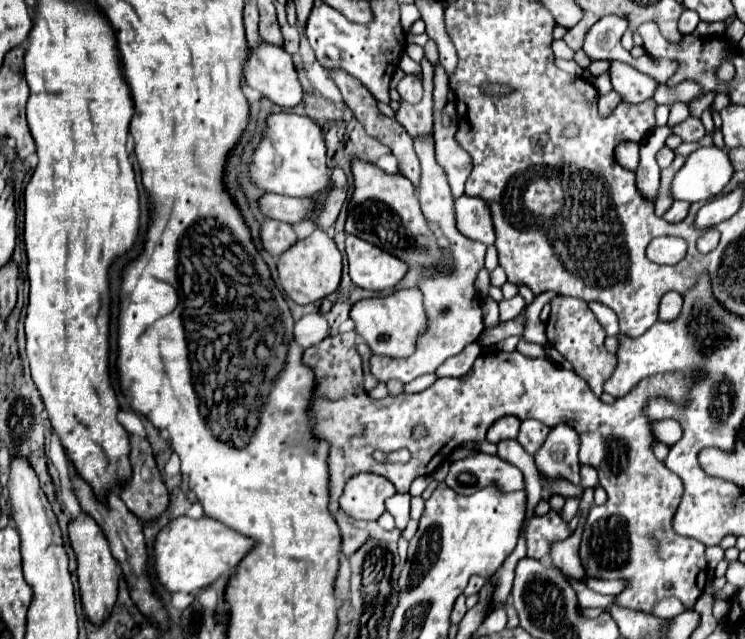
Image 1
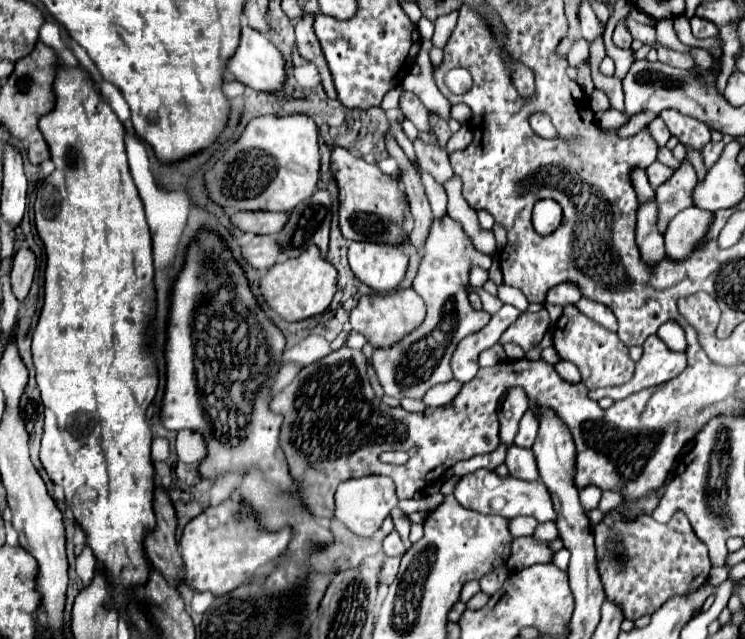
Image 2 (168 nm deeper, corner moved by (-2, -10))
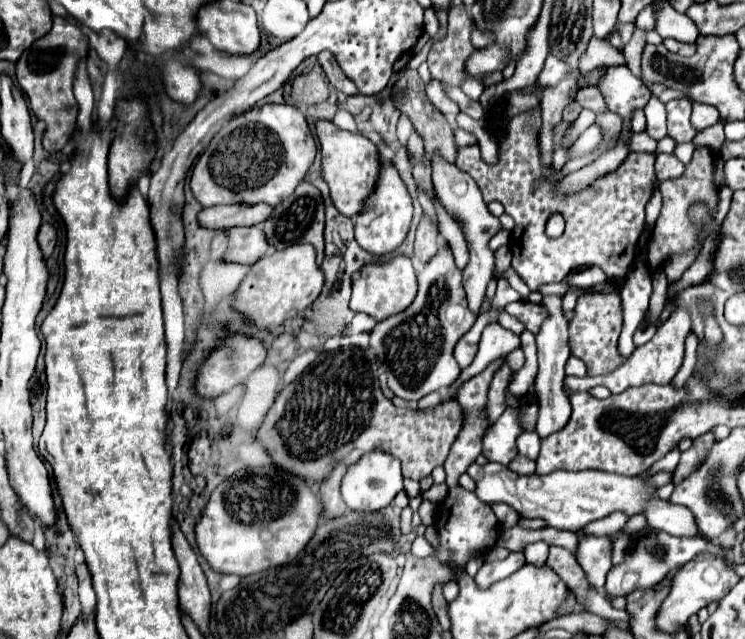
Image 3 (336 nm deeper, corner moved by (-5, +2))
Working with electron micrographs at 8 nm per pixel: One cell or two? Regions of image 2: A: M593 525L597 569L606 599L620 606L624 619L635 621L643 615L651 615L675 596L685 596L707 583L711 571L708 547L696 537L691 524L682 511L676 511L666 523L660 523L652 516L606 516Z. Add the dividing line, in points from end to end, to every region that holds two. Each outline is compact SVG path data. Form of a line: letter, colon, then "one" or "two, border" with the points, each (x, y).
A: one

